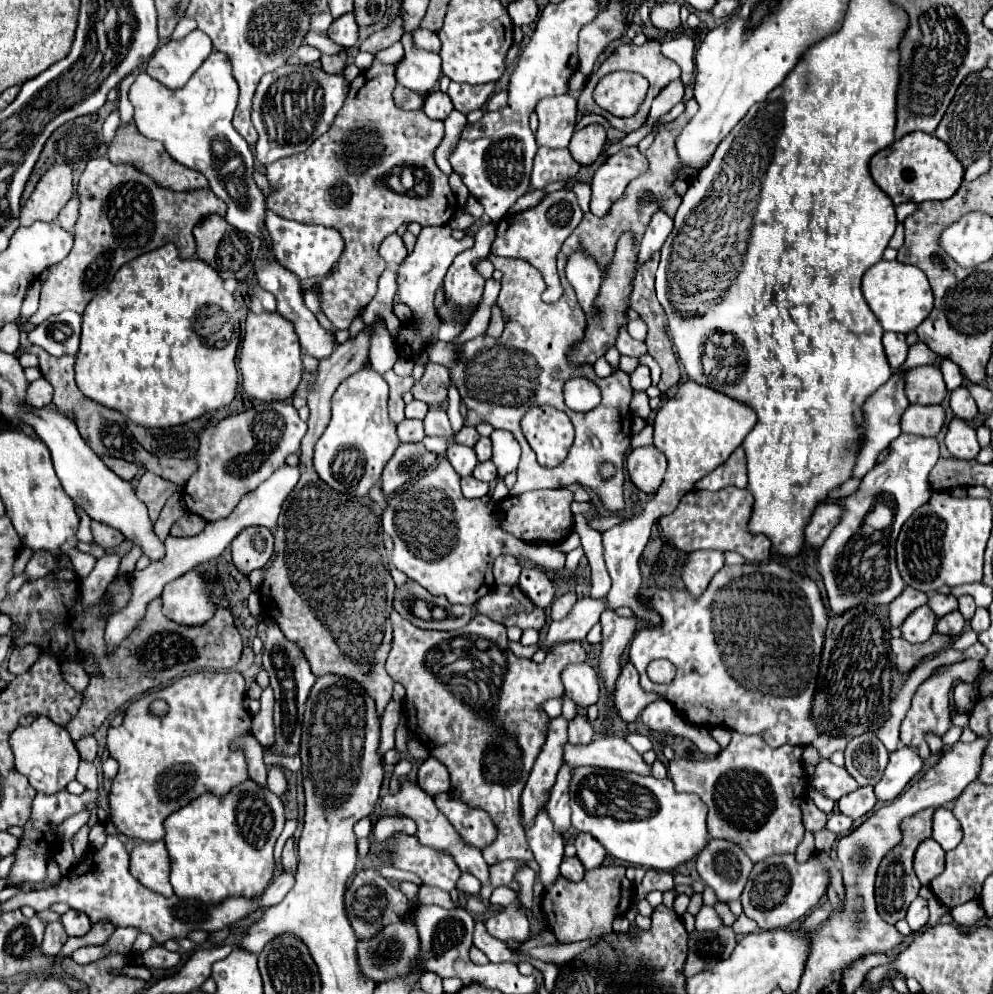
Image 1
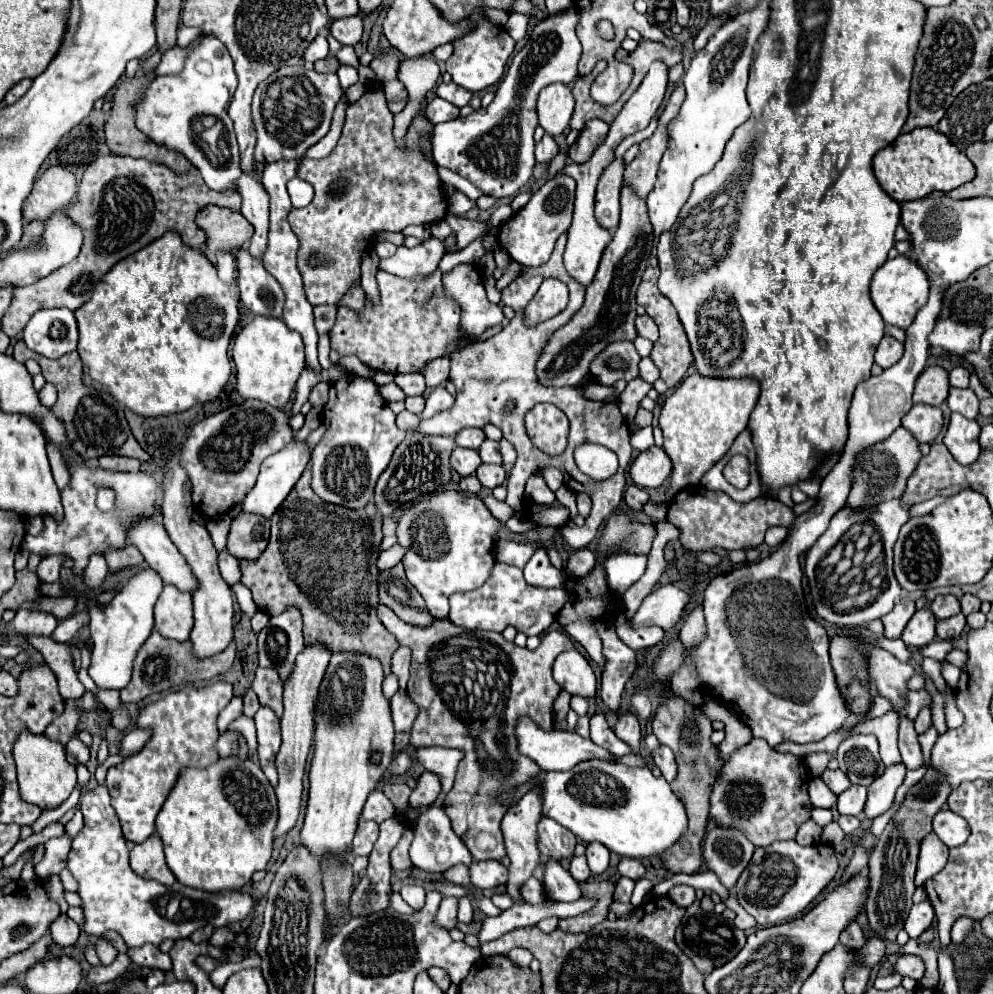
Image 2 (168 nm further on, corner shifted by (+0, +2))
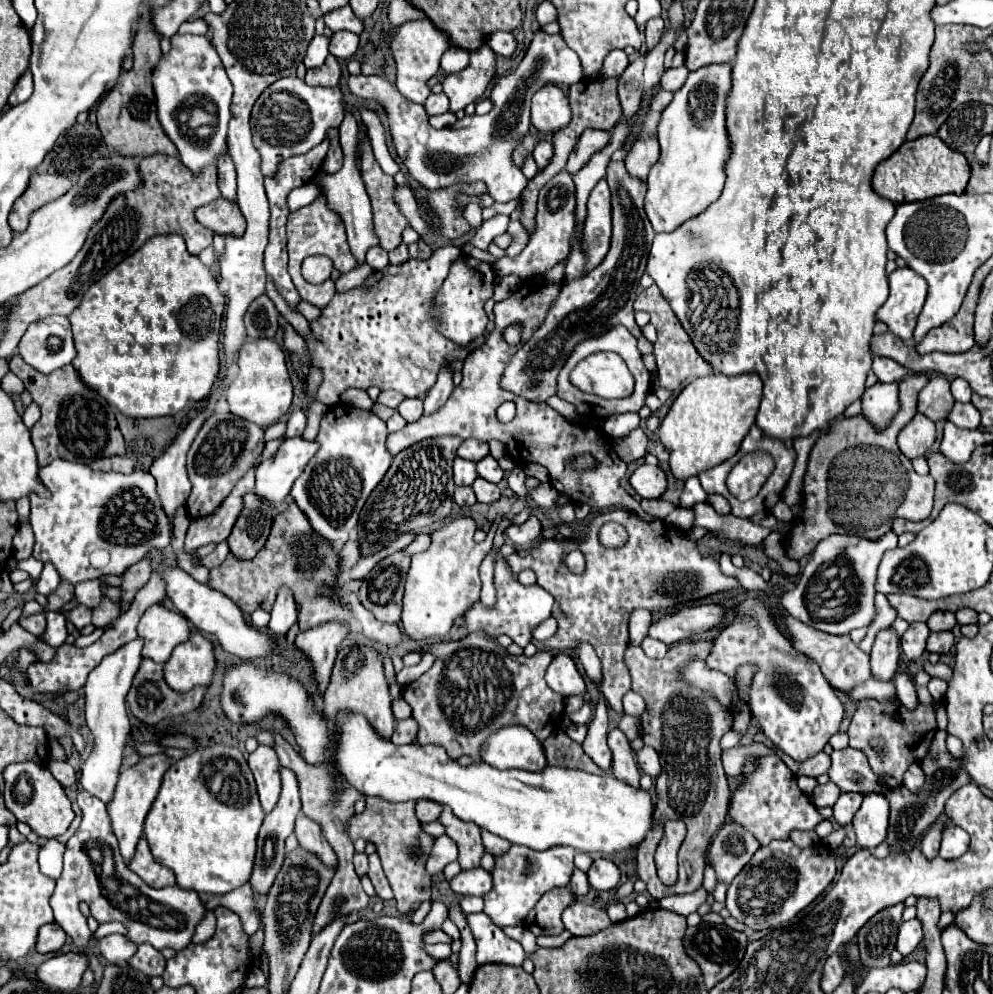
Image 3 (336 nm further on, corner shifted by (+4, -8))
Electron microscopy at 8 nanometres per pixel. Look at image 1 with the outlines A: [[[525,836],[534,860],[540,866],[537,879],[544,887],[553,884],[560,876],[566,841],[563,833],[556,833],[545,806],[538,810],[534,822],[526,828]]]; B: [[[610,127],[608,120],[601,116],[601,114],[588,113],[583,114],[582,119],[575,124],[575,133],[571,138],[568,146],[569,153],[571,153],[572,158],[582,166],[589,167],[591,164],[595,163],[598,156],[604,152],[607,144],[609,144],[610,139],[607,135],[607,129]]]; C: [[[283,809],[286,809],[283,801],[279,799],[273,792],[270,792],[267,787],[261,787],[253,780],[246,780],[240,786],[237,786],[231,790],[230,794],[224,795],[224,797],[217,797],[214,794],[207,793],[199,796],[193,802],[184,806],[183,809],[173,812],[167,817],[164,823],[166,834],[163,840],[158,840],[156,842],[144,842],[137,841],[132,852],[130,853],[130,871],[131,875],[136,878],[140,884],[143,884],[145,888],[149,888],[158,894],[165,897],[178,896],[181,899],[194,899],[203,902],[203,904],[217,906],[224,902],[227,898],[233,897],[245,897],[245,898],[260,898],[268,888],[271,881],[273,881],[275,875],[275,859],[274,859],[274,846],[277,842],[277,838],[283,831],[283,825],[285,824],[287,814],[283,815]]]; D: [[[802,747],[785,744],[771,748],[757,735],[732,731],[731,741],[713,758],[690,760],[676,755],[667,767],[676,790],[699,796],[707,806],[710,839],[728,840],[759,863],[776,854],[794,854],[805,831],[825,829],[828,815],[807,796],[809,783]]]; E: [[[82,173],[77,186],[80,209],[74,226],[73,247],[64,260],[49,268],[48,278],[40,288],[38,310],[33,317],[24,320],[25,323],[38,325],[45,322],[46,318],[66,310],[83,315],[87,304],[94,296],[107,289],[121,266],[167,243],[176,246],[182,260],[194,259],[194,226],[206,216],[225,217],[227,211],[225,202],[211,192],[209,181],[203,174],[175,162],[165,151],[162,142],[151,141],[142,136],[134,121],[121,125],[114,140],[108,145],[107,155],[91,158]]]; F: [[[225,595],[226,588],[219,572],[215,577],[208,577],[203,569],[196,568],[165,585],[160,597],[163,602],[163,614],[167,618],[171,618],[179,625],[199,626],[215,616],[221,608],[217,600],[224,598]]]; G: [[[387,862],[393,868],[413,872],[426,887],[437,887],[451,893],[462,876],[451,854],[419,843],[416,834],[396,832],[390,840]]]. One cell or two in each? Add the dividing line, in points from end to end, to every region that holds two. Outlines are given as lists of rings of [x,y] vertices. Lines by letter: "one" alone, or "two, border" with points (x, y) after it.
A: one
B: two, border (606, 129), (600, 123), (594, 122), (585, 125), (575, 132)
C: two, border (163, 839), (169, 859), (169, 882), (174, 894)
D: two, border (807, 796), (799, 805), (801, 823), (806, 830)
E: two, border (107, 155), (113, 163), (129, 164), (148, 175), (159, 186), (177, 191), (209, 189)
F: one
G: one

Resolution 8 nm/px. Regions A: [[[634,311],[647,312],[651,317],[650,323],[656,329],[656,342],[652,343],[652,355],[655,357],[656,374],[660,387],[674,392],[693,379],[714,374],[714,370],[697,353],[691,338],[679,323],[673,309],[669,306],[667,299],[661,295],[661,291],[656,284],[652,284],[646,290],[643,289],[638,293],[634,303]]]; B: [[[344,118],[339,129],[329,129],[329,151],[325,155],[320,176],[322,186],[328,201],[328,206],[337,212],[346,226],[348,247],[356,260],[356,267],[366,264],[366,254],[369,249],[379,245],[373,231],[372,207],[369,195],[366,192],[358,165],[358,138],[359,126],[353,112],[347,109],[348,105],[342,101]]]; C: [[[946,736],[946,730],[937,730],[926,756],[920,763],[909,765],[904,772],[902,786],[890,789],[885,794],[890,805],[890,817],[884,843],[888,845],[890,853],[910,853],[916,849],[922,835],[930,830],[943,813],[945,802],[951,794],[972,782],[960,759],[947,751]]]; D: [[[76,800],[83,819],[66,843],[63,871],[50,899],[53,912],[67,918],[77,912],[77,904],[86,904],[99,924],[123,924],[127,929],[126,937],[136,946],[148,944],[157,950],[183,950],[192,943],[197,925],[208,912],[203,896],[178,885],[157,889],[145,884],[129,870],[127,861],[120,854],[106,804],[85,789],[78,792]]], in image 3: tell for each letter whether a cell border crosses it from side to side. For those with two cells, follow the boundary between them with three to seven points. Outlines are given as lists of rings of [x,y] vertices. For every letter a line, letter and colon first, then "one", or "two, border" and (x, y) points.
A: one
B: two, border (338, 129), (338, 143), (342, 154), (342, 165), (333, 173), (324, 172), (322, 174)
C: two, border (920, 763), (920, 768), (923, 772), (923, 783), (920, 788), (912, 790), (902, 786)
D: one

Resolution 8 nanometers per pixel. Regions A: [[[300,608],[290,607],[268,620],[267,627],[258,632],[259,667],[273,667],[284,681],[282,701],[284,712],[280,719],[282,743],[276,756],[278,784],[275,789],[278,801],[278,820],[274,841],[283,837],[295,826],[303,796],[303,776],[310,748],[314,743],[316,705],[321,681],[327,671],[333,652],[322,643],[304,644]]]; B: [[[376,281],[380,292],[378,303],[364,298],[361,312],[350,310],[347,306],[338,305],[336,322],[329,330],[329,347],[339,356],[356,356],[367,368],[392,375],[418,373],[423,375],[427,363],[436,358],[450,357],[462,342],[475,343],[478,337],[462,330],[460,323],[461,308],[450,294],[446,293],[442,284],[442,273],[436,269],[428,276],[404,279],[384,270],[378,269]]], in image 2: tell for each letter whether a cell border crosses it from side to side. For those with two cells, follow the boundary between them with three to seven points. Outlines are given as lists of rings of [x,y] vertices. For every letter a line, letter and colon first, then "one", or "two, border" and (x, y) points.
A: two, border (306, 645), (295, 657), (290, 674), (283, 680)
B: one

